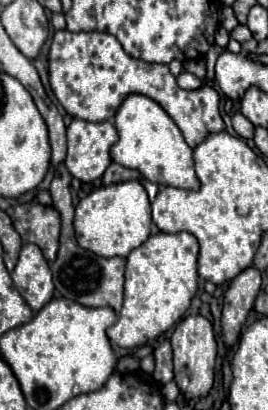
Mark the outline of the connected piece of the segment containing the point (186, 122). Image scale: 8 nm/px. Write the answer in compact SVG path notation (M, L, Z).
M58 30L52 38L48 52L50 86L62 108L80 120L104 122L108 120L128 94L144 94L158 102L168 116L182 130L190 148L200 144L208 134L222 132L224 122L220 116L220 98L214 88L204 84L200 90L188 92L176 84L164 64L150 64L128 56L122 44L106 32L70 32Z

